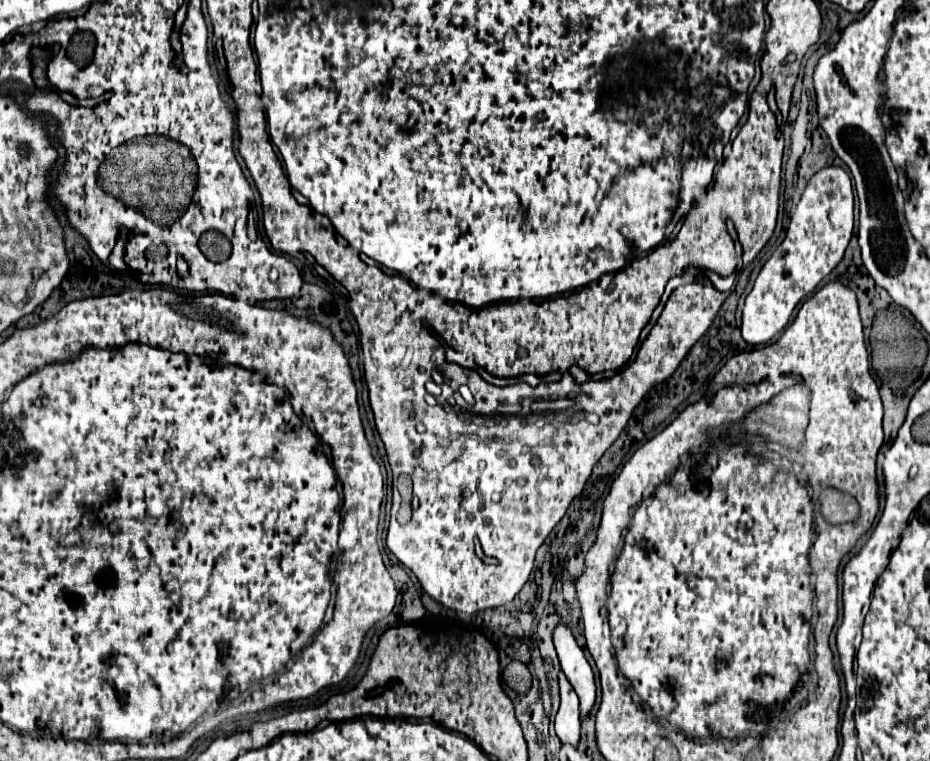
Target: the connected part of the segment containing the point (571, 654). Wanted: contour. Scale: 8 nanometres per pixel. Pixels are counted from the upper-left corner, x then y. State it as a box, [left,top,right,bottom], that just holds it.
[553,625,595,719]

